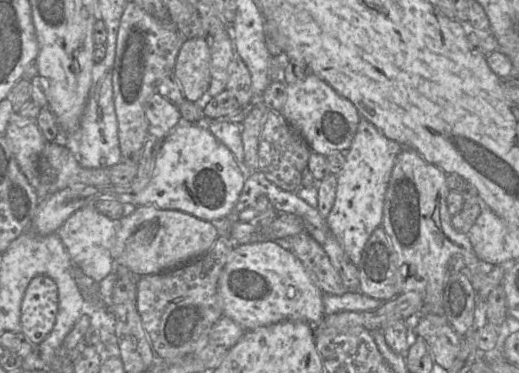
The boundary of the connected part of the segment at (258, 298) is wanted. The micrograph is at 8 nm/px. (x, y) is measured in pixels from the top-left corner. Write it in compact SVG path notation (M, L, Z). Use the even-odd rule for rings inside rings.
M274 240L237 245L220 273L218 293L223 315L233 319L246 331L286 320L316 325L324 317L324 293L313 281L300 260Z

